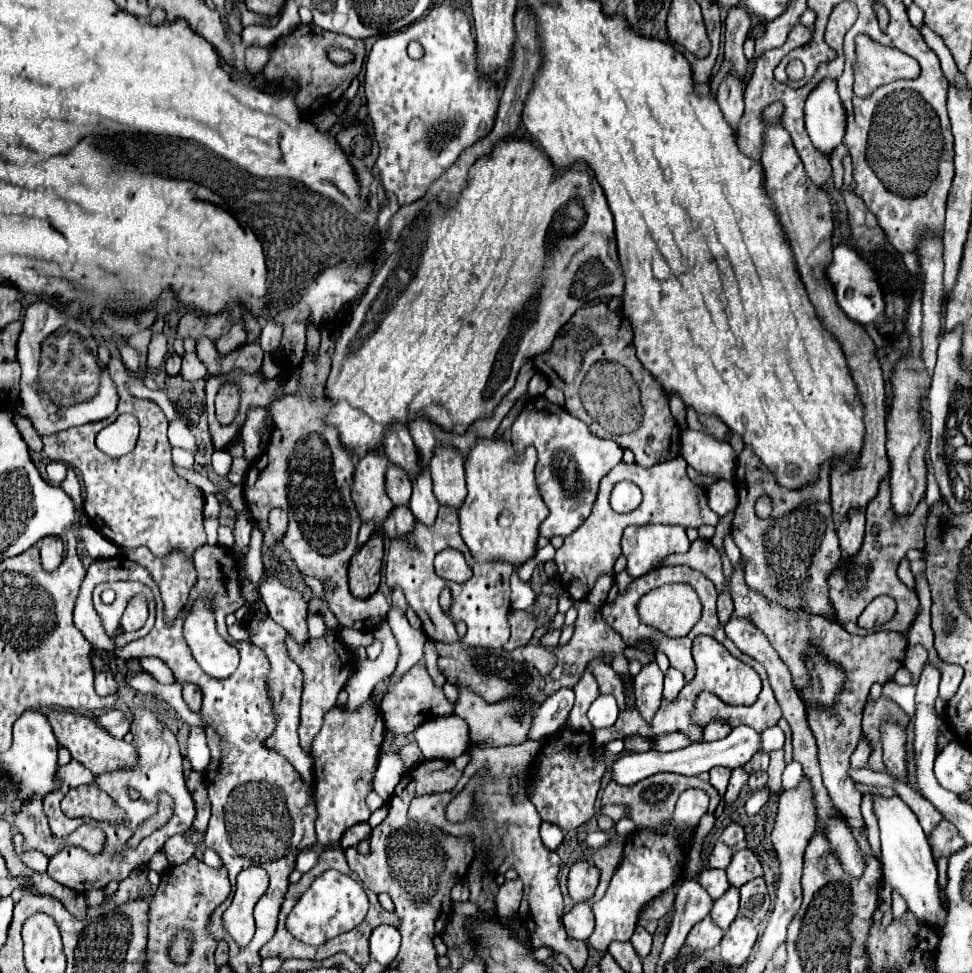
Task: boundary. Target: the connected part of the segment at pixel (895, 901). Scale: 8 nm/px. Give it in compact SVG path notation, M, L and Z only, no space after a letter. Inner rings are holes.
M892 890L892 913L894 918L901 918L907 911L907 904L903 897L896 891Z

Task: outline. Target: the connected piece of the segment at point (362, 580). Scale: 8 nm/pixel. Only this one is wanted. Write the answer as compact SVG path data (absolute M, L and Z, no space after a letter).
M380 532L352 556L350 560L350 592L358 600L370 598L380 584L380 564L382 564L382 536Z

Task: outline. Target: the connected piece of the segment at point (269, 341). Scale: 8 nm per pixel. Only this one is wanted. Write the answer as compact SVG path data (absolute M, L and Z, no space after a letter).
M268 320L266 326L262 328L262 336L260 336L260 346L262 346L262 350L268 352L268 354L274 354L274 352L278 350L280 336L282 336L280 326L274 324L272 320Z

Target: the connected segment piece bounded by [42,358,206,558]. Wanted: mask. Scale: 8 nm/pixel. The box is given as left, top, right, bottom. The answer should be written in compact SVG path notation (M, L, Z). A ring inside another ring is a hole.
M112 358L108 364L108 372L118 390L118 408L112 416L98 422L90 422L84 426L70 428L56 436L44 436L44 454L50 460L66 462L80 470L86 482L86 498L84 512L90 524L108 540L112 540L120 548L132 546L148 546L156 558L164 558L174 550L190 556L196 548L206 544L204 532L204 496L202 492L180 478L174 472L172 464L172 446L166 438L168 420L158 404L150 400L138 400L128 394L124 388L126 380L136 376L130 374L120 358ZM118 414L134 414L140 422L140 438L136 448L122 458L108 458L102 454L94 438L98 430L102 430L114 420Z

